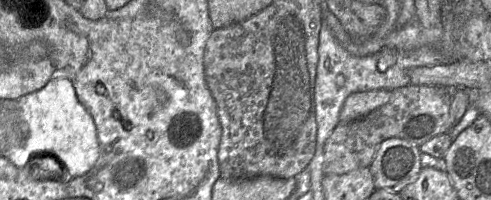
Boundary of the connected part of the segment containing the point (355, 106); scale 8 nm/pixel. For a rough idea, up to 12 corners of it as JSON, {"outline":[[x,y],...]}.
{"outline":[[392,90],[349,95],[340,122],[359,119],[386,104]]}

